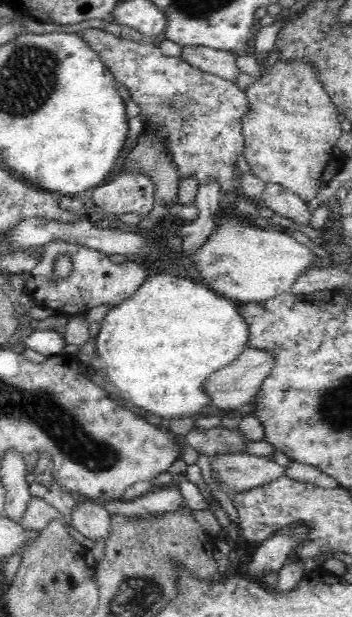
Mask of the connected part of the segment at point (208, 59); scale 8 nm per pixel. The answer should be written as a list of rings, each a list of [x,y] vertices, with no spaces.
[[[184,46],[180,55],[190,65],[210,74],[236,80],[240,67],[236,65],[236,52],[218,50],[205,46]]]

